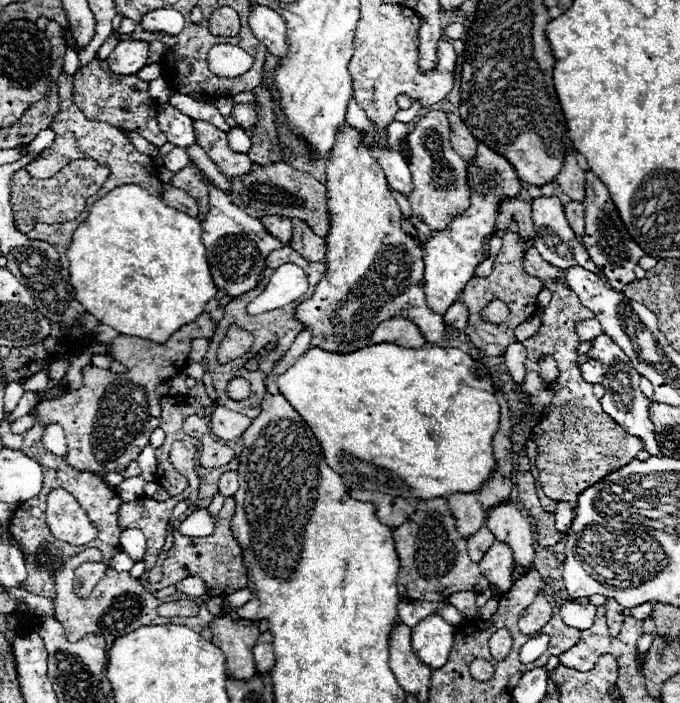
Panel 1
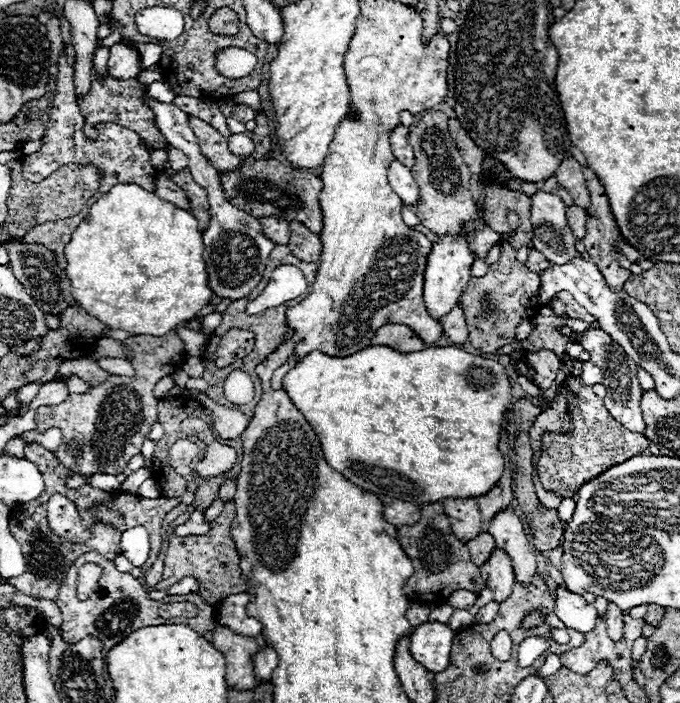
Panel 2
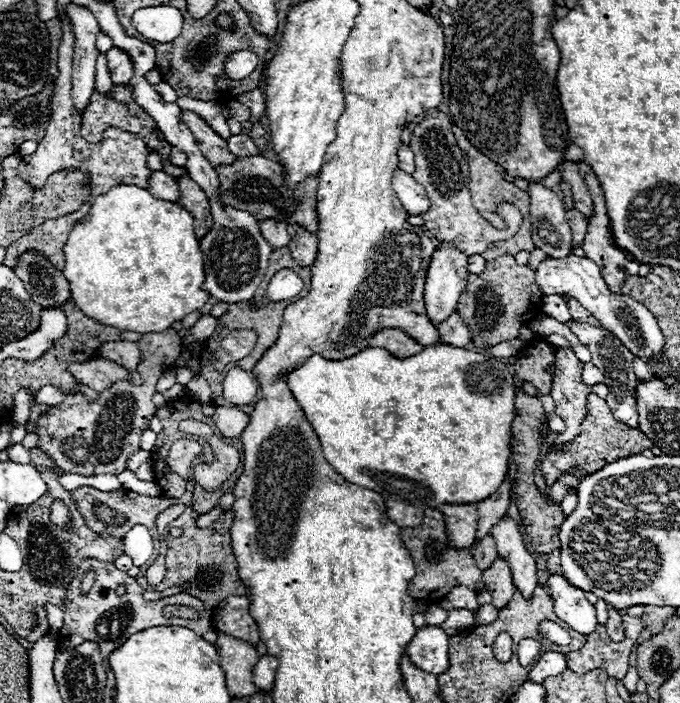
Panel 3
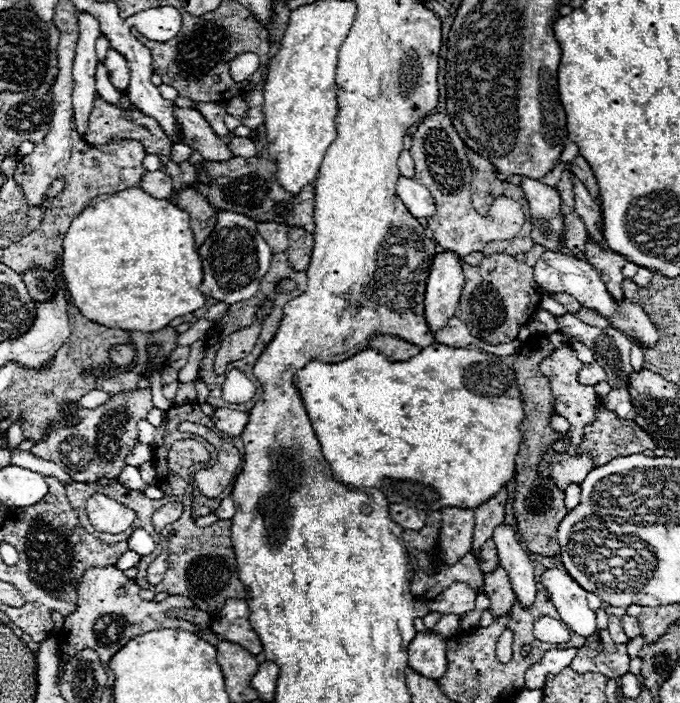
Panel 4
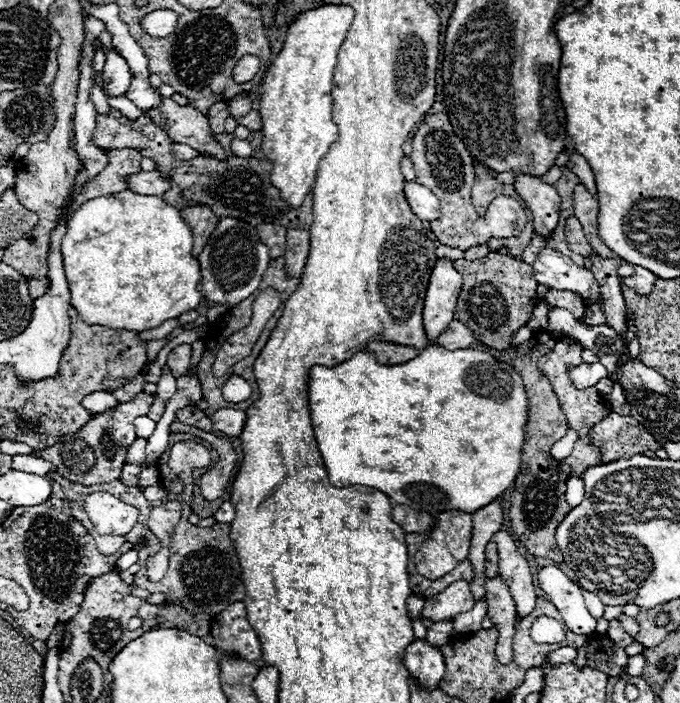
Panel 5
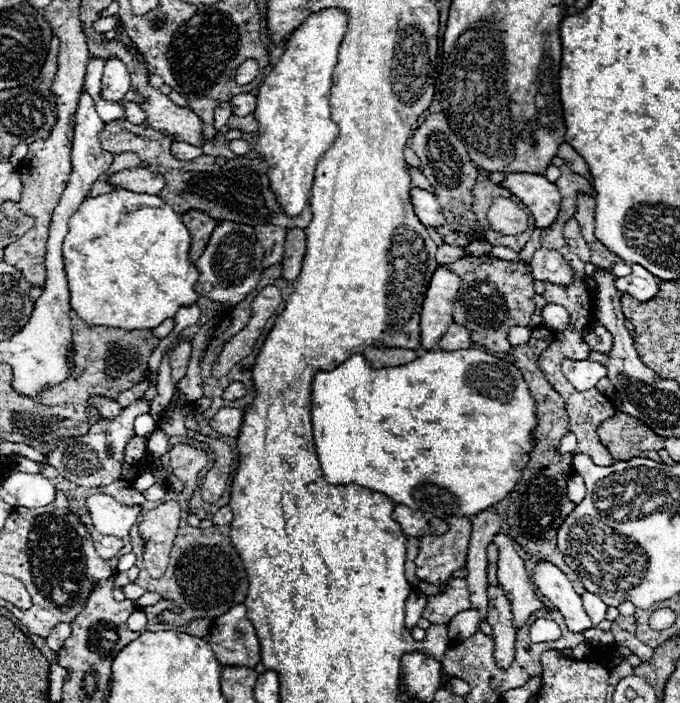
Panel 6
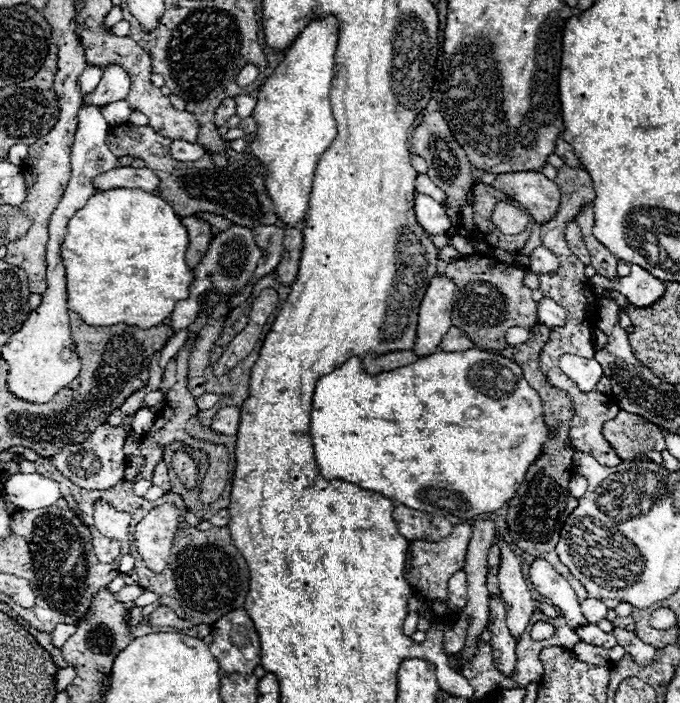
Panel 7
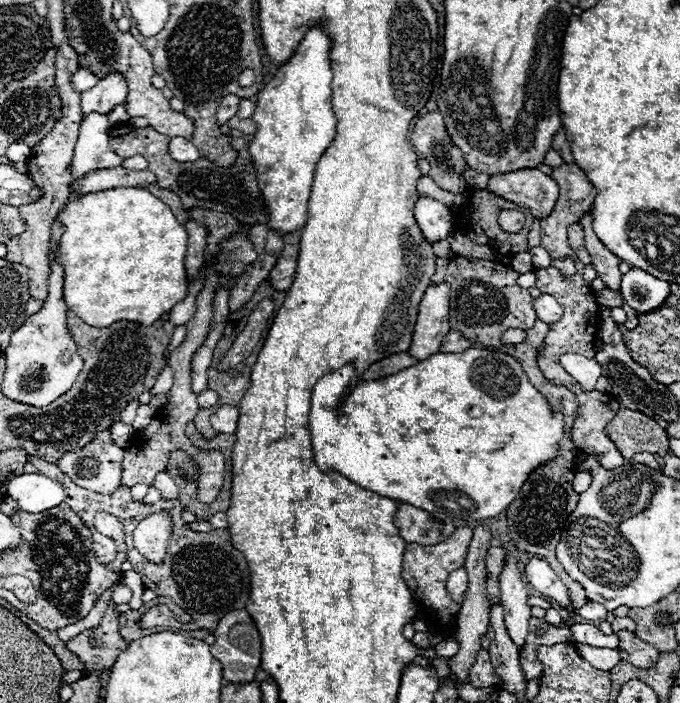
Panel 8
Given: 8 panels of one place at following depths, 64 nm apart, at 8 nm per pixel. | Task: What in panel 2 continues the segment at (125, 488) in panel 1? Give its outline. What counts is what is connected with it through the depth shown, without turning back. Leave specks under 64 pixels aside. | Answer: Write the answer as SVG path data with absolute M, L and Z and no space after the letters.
M140 468L138 472L134 472L134 474L130 474L122 484L120 484L120 488L118 488L118 492L126 492L126 494L138 494L138 488L142 486L142 482L144 480L148 480L150 478L150 472L146 470L146 468Z

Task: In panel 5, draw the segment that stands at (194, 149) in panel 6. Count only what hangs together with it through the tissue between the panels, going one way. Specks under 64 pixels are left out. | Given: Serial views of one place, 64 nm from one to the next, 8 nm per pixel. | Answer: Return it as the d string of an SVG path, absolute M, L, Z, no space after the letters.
M178 142L172 144L172 152L174 152L176 160L192 160L198 156L198 152L194 148L190 148L188 144L178 144Z

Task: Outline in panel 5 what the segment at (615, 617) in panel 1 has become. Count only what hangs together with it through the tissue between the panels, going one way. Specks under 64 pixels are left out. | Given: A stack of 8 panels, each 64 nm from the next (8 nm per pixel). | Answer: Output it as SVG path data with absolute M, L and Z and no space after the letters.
M610 620L608 636L614 640L614 644L618 644L618 646L622 646L622 648L626 648L628 644L632 644L632 642L634 642L634 638L632 638L632 636L628 636L628 634L622 630L622 626L620 626L620 622L618 622L618 620Z

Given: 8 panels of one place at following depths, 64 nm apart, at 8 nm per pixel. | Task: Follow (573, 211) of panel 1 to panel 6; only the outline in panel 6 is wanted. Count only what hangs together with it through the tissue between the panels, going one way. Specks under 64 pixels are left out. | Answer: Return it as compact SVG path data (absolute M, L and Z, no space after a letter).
M570 218L566 222L566 226L564 226L564 240L570 246L570 250L574 254L578 254L584 262L590 260L590 246L586 244L586 240L584 240L584 236L580 232L580 226L578 226L578 222L574 218Z

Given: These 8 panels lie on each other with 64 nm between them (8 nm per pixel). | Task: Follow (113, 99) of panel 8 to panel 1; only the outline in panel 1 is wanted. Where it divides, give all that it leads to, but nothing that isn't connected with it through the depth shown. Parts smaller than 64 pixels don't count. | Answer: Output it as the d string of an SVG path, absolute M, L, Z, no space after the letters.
M124 40L108 56L112 72L118 74L136 74L142 66L148 64L148 42L146 40Z

